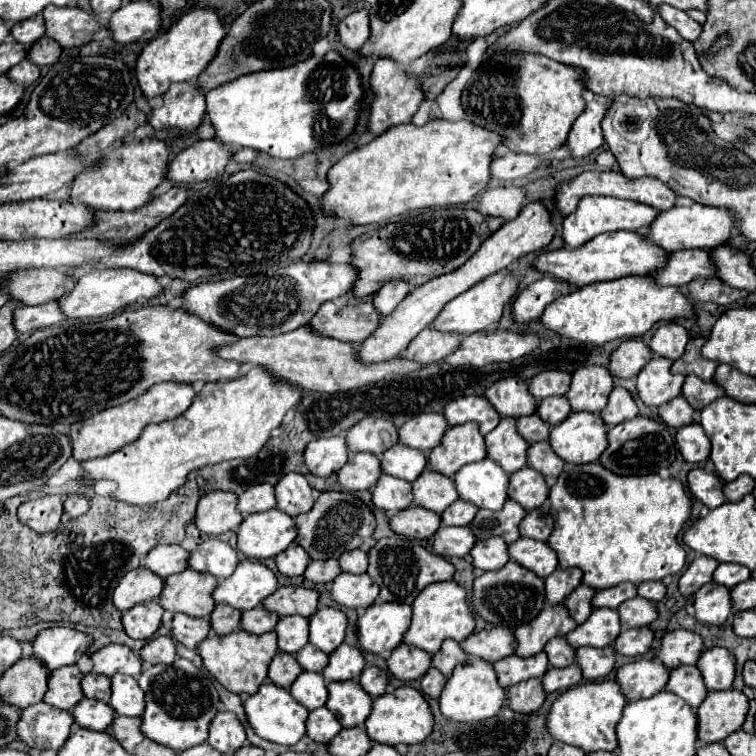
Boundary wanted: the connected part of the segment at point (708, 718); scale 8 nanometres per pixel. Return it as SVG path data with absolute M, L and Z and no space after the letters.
M739 691L709 693L697 709L697 739L703 743L723 741L743 725L747 709L747 697Z

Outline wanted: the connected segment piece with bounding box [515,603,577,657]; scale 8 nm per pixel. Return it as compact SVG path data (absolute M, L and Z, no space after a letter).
M561 603L545 607L541 615L537 615L537 619L515 629L515 639L517 639L515 655L531 657L543 651L547 641L551 641L553 637L565 637L575 627L577 627L575 621L569 617L567 609Z

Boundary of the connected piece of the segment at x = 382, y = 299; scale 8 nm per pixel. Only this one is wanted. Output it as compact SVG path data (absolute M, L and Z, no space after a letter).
M389 281L379 289L379 293L375 293L373 305L381 315L391 315L407 293L409 293L409 285L405 281Z

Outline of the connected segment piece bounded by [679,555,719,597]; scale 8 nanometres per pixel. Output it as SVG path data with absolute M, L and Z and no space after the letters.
M703 555L695 557L679 579L679 591L685 597L691 597L701 585L711 581L711 575L717 569L717 565L719 563L715 559L709 559L709 557L703 557Z

